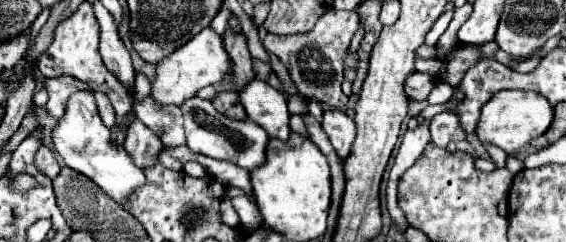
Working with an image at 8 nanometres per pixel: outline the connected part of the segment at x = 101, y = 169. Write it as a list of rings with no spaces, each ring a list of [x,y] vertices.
[[[79,91],[71,95],[71,99],[67,101],[65,117],[61,117],[59,125],[53,131],[53,147],[71,169],[89,177],[119,205],[125,205],[129,193],[135,187],[145,185],[145,173],[135,167],[133,159],[123,147],[115,147],[111,143],[111,131],[101,123],[93,93]]]

